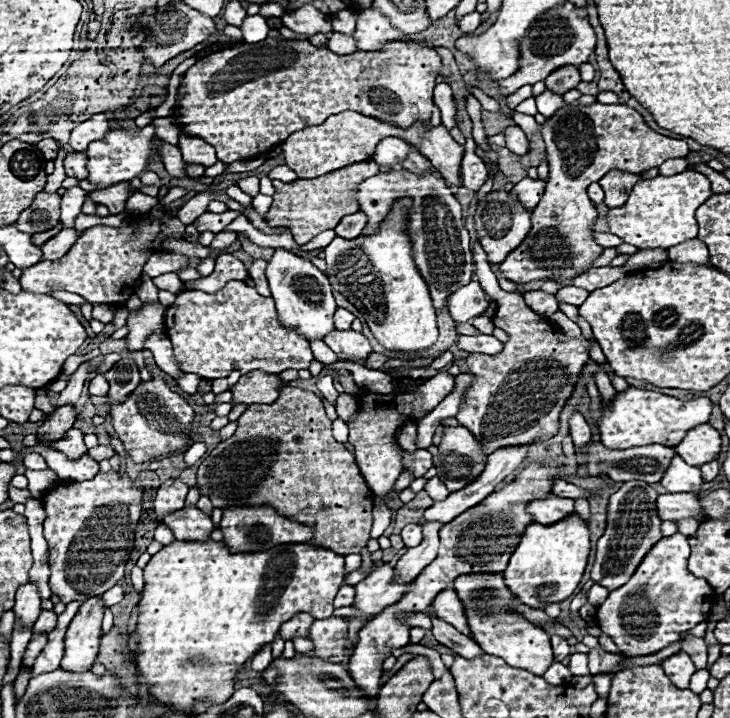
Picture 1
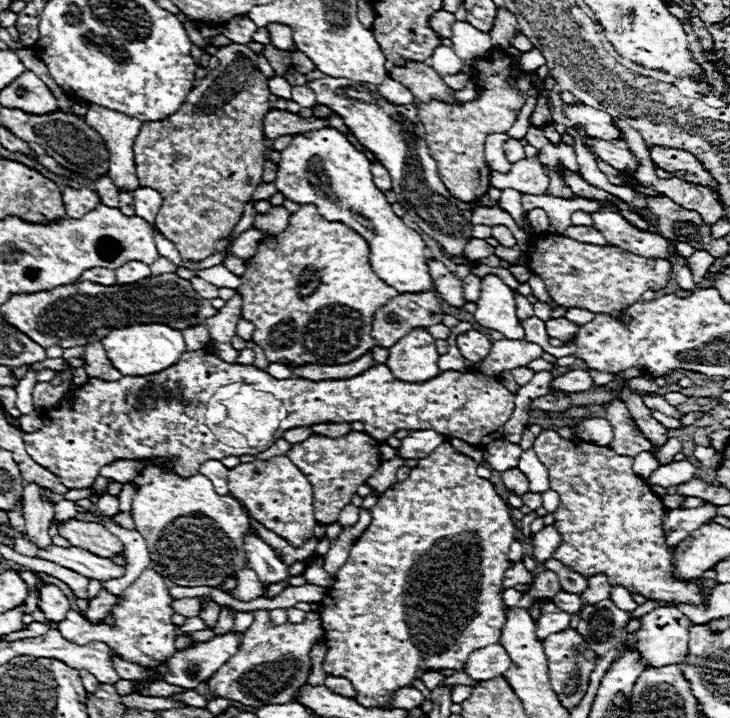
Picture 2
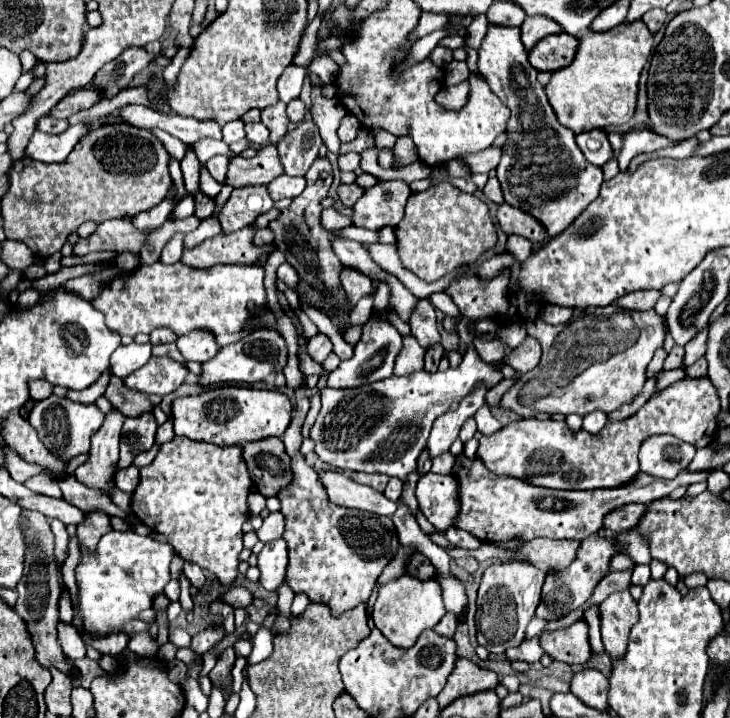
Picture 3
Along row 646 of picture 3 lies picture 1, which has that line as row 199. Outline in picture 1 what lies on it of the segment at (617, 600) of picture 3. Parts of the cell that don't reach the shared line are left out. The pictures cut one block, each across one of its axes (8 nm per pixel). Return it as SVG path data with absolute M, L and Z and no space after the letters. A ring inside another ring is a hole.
M612 170L600 180L600 186L606 192L604 202L608 208L618 208L622 202L626 202L630 190L634 188L634 182L640 180L640 174L628 174L626 170Z

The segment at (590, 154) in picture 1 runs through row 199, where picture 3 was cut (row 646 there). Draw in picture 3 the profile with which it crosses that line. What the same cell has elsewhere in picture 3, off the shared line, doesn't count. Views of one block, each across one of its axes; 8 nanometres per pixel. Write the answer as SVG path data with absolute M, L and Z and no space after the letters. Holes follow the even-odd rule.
M584 620L556 632L544 632L540 644L546 654L564 664L582 666L590 660L592 650L588 644L588 624Z

